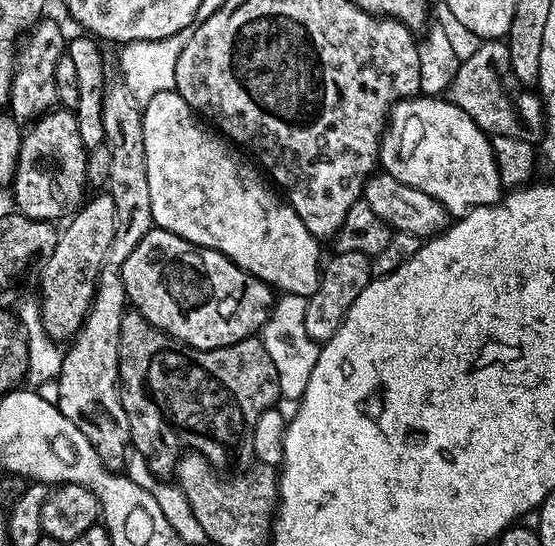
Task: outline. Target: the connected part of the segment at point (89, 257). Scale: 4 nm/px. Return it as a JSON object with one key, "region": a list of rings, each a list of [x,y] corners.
{"region":[[[98,193],[95,195],[98,196],[96,196],[95,199],[93,199],[93,197],[87,198],[82,206],[69,216],[68,222],[70,222],[70,224],[67,225],[66,231],[64,227],[64,230],[59,234],[58,243],[55,245],[53,253],[45,260],[46,268],[42,271],[42,297],[40,296],[40,304],[44,329],[55,341],[63,341],[62,339],[66,339],[65,341],[73,340],[74,336],[77,335],[78,330],[82,327],[82,323],[86,319],[86,314],[90,311],[90,306],[94,300],[94,290],[98,287],[98,274],[102,272],[102,264],[106,261],[106,254],[112,245],[112,237],[116,233],[116,209],[114,208],[112,197],[109,193]]]}

